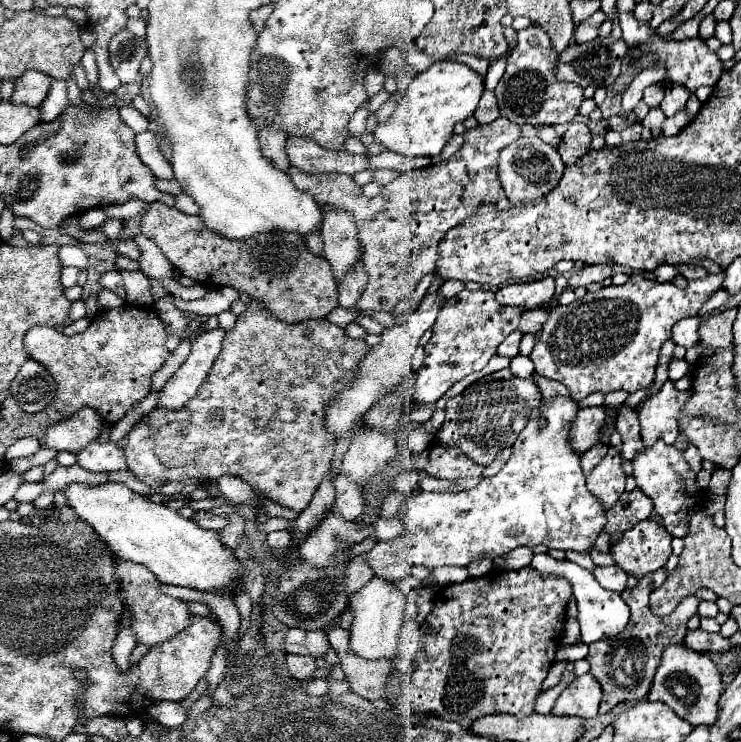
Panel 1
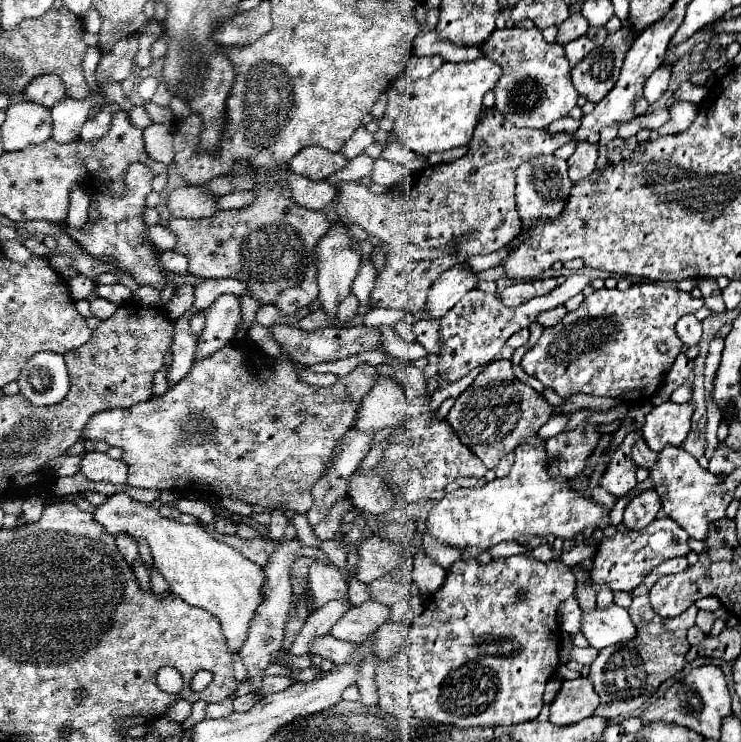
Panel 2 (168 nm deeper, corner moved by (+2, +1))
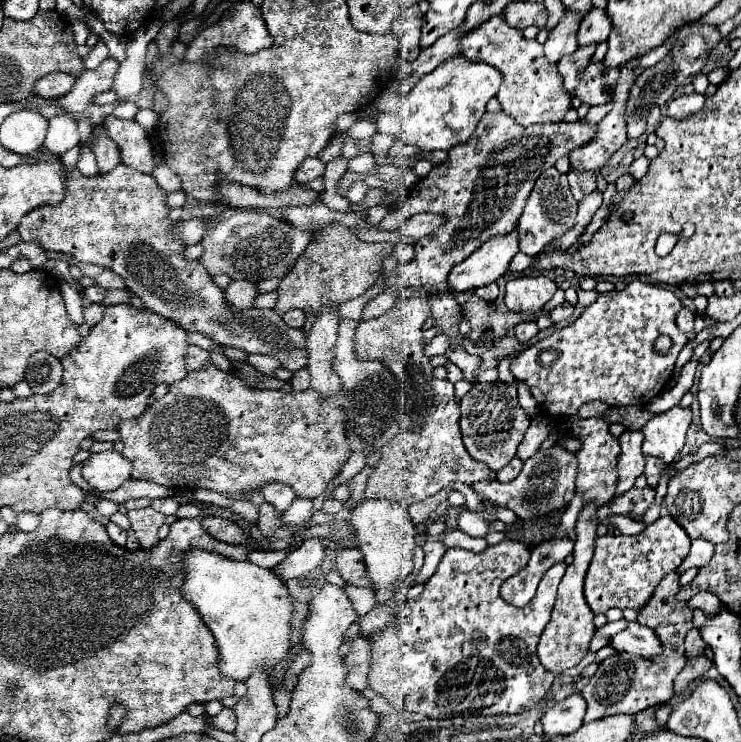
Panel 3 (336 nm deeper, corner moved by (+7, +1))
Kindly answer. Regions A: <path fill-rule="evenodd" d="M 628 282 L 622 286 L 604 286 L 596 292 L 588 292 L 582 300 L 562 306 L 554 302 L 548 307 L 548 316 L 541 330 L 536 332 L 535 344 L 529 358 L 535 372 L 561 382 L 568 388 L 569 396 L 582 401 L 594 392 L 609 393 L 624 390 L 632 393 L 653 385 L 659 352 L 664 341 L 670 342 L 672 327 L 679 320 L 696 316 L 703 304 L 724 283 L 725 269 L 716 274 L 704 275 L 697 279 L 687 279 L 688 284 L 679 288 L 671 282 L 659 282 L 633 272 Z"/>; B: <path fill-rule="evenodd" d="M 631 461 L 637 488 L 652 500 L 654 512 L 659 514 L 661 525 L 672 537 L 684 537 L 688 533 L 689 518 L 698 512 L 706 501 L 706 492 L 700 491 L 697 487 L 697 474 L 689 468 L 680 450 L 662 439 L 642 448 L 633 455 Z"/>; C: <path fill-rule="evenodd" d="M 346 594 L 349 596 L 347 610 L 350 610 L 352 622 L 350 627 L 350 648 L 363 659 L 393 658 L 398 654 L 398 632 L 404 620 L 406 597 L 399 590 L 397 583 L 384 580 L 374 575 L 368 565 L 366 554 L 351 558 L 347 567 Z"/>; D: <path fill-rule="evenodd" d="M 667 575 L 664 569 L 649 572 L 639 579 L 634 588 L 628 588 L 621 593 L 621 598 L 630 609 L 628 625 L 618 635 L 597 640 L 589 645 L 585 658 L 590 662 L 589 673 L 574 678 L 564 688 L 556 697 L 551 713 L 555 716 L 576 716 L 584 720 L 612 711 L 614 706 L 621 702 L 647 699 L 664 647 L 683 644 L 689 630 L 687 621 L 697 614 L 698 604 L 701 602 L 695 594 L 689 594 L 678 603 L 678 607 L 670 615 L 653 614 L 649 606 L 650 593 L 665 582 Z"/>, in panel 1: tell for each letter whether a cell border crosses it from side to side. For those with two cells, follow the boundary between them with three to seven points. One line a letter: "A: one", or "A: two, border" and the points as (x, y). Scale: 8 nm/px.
A: one
B: one
C: two, border (375, 575), (362, 585), (349, 596)
D: two, border (589, 672), (597, 681), (602, 691), (598, 705), (599, 713)

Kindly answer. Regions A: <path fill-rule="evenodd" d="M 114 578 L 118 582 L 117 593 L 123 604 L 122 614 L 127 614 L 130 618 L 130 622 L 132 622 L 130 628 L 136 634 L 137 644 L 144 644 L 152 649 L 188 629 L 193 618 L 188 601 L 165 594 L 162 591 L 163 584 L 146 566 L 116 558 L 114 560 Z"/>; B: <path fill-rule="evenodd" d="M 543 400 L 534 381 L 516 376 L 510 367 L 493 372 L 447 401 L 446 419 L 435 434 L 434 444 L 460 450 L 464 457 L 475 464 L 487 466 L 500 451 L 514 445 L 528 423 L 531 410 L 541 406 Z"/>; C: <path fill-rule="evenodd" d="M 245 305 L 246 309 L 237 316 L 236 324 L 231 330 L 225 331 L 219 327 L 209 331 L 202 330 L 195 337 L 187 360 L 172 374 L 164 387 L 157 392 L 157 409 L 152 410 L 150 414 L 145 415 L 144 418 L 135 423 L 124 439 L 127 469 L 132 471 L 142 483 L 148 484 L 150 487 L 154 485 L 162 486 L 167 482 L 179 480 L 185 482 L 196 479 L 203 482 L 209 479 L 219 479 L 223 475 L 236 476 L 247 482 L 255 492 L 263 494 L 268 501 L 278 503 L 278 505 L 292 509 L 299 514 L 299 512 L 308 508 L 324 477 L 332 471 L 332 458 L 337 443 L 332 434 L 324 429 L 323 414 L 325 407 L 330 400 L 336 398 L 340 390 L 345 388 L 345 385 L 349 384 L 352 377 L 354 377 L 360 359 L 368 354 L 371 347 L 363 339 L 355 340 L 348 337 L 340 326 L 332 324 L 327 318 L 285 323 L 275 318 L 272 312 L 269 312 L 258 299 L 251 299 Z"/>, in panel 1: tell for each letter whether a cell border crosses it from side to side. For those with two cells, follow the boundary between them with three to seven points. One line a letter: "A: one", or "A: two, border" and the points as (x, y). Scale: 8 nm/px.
A: one
B: one
C: two, border (226, 331), (221, 339), (219, 352), (196, 393), (177, 410), (157, 409)

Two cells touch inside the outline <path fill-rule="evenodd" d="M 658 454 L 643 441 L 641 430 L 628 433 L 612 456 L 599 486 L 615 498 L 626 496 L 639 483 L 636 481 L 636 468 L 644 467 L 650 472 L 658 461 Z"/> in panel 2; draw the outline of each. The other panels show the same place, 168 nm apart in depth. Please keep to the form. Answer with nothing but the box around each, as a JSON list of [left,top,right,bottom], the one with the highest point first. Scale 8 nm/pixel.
[[599,430,643,498],[632,438,658,472]]

